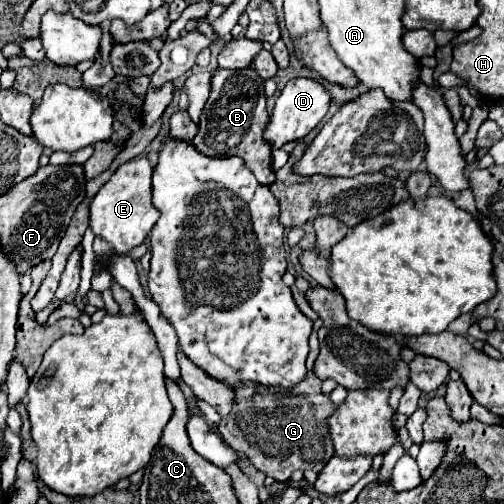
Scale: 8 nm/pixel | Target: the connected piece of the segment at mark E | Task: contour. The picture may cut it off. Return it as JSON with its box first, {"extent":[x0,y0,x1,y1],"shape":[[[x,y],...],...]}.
{"extent":[90,156,158,254],"shape":[[[140,156],[126,164],[120,164],[110,180],[98,190],[90,204],[90,226],[96,236],[104,238],[118,254],[126,254],[146,240],[152,226],[156,224],[158,210],[152,206],[152,186],[150,186],[152,166],[148,158]]]}

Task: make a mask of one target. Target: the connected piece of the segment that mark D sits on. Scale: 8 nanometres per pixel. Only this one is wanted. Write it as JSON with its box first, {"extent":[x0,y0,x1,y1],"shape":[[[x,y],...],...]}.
{"extent":[264,78,332,148],"shape":[[[292,78],[282,88],[282,92],[280,92],[280,96],[276,100],[270,124],[268,124],[266,132],[264,132],[264,138],[274,148],[280,148],[286,142],[304,138],[326,116],[326,112],[330,108],[330,102],[332,102],[332,96],[330,96],[330,92],[320,82],[314,82],[310,78]]]}

